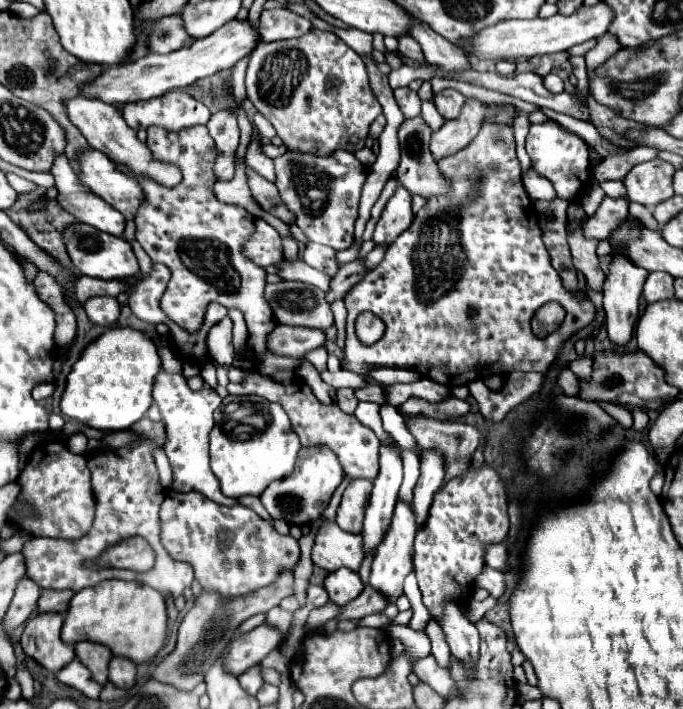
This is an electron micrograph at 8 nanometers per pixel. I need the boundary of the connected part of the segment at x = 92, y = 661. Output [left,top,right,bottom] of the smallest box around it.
[75,640,113,686]

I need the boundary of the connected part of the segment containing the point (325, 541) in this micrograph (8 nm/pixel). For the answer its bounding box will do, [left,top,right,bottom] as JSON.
[313,522,363,572]

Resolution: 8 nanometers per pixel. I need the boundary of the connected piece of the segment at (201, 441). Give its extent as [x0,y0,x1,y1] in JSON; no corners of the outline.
[153,372,237,506]

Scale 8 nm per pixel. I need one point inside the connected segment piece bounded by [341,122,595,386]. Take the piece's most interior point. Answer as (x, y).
(480, 245)

